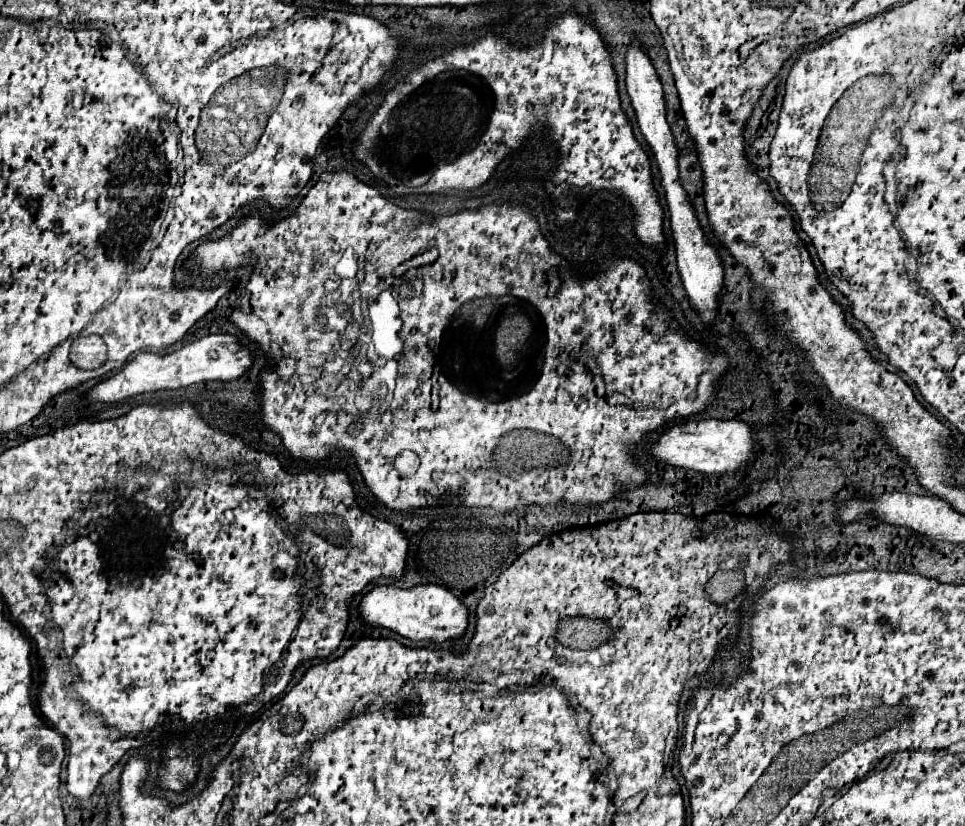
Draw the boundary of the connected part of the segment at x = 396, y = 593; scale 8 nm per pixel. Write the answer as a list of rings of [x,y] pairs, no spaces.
[[[379,585],[359,603],[359,617],[363,623],[373,627],[385,627],[397,631],[411,641],[431,639],[435,643],[461,637],[467,629],[467,607],[453,597],[453,593],[439,585],[415,585],[411,589],[401,589],[395,585]]]

